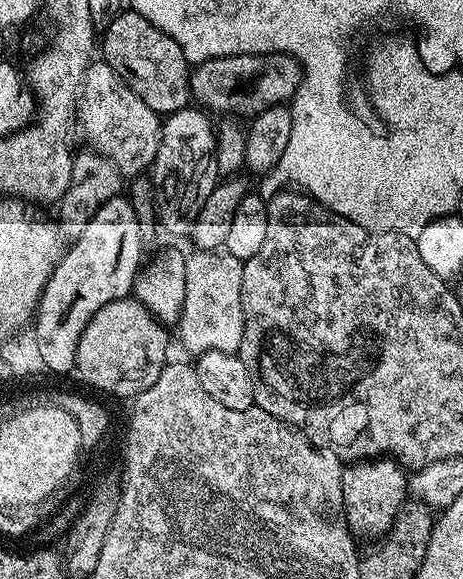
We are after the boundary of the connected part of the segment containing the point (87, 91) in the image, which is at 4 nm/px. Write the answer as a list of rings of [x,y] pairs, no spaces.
[[[96,60],[84,72],[84,83],[80,86],[76,107],[78,129],[84,132],[85,139],[92,144],[89,146],[95,152],[115,163],[121,178],[136,177],[156,159],[160,146],[161,114],[150,111],[150,107],[146,107],[136,92],[120,80],[107,61]]]

